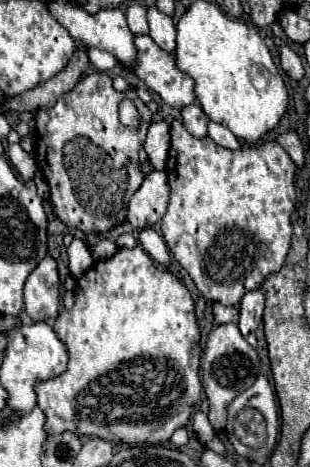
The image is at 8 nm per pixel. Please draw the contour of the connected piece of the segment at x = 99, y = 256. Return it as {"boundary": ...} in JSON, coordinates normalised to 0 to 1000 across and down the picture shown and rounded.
{"boundary":[[[332,507],[313,520],[294,520],[294,550],[300,550],[300,559],[332,559],[332,555],[352,555],[377,533],[384,529],[365,512]]]}

